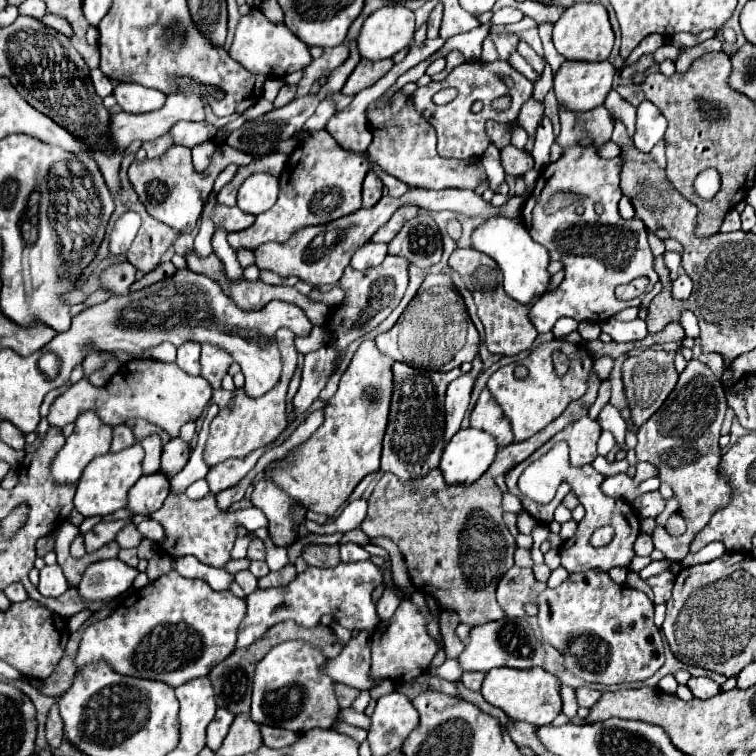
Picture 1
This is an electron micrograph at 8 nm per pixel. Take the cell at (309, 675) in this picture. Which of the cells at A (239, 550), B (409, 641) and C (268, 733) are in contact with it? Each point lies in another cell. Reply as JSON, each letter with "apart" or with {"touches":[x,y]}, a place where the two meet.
{"A":"apart","B":"apart","C":{"touches":[279,726]}}

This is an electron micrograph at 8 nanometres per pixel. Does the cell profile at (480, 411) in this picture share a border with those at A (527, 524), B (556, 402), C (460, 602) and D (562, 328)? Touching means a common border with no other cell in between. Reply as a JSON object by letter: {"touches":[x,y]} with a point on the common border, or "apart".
{"A":"apart","B":{"touches":[502,412]},"C":{"touches":[506,446]},"D":"apart"}

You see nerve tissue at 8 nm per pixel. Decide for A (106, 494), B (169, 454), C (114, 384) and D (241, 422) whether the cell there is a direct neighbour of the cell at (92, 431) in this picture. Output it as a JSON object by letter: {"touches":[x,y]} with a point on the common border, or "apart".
{"A":{"touches":[88,463]},"B":"apart","C":{"touches":[97,415]},"D":"apart"}

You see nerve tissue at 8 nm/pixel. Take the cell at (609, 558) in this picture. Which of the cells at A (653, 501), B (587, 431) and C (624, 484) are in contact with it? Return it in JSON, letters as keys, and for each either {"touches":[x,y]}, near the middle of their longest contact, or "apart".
{"A":{"touches":[635,510]},"B":{"touches":[581,465]},"C":{"touches":[612,496]}}

